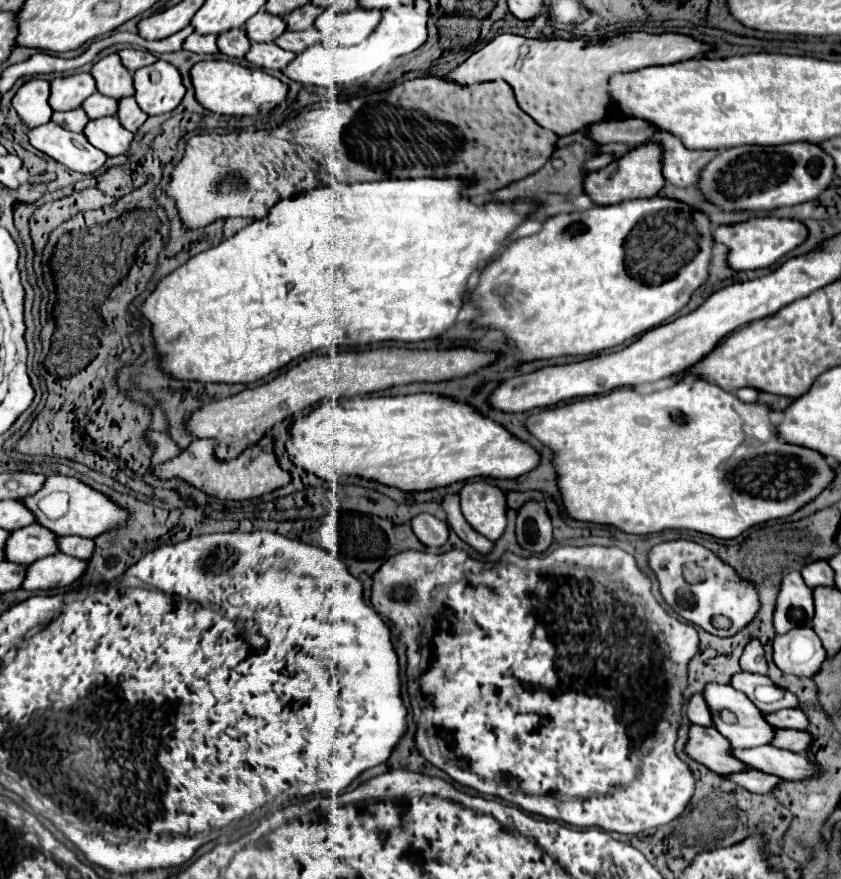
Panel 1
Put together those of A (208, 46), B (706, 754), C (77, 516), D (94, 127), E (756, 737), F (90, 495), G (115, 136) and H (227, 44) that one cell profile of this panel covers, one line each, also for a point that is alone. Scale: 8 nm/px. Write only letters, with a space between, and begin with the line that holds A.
A
B
C F
D G
E
H

